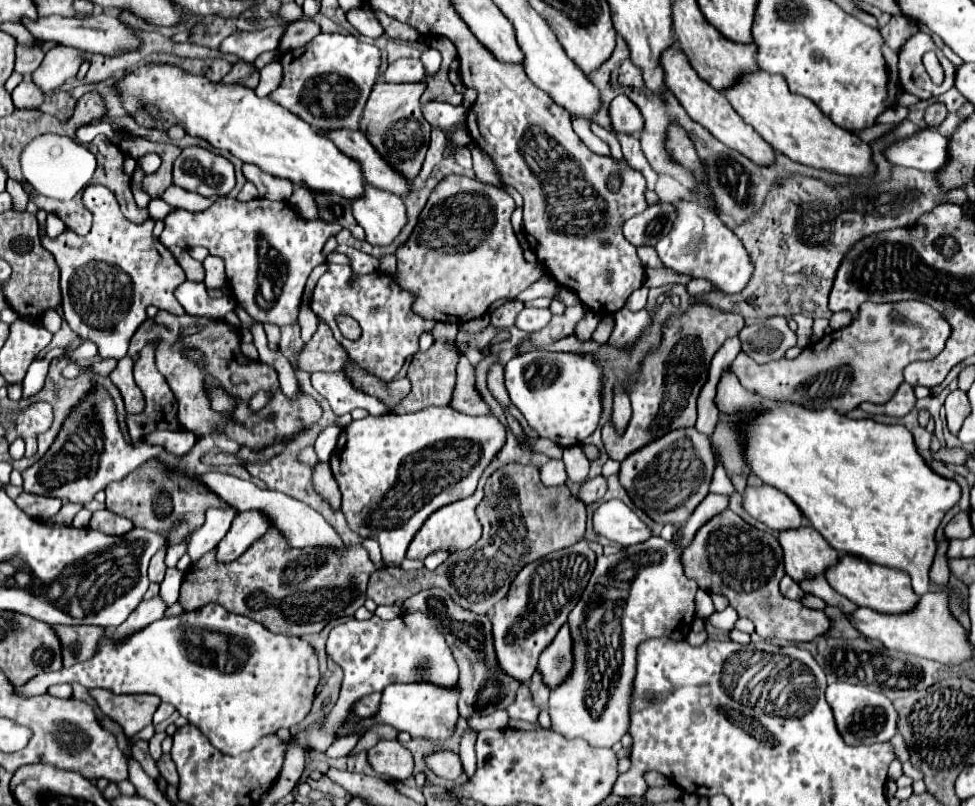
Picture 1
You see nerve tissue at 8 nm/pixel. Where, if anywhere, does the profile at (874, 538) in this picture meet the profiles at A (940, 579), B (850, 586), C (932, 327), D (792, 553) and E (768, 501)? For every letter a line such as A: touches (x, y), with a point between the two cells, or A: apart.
A: touches (929, 568)
B: touches (886, 566)
C: touches (776, 401)
D: touches (823, 538)
E: touches (788, 498)

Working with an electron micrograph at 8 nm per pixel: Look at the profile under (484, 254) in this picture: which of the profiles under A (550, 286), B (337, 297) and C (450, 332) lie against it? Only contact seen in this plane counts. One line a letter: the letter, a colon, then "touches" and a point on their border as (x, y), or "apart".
A: touches (530, 284)
B: touches (411, 302)
C: touches (446, 322)

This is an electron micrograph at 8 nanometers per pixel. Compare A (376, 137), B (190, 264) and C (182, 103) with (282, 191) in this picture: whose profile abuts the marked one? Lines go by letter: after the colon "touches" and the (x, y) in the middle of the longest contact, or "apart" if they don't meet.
A: apart
B: apart
C: touches (270, 173)

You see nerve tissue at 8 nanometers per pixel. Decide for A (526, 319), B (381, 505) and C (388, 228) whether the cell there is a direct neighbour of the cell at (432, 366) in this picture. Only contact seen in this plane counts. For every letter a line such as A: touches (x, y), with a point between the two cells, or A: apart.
A: apart
B: touches (419, 410)
C: apart

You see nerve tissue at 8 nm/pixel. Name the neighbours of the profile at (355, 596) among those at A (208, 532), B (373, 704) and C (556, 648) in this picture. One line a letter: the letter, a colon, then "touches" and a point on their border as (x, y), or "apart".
A: touches (202, 556)
B: apart
C: apart

